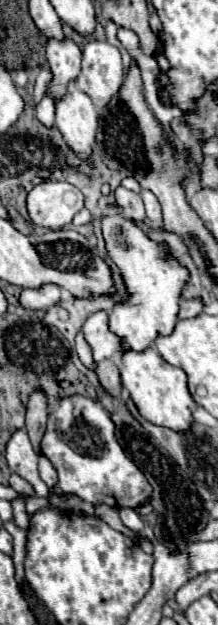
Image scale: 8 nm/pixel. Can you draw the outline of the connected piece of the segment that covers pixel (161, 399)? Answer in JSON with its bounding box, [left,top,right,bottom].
[121,348,197,432]

